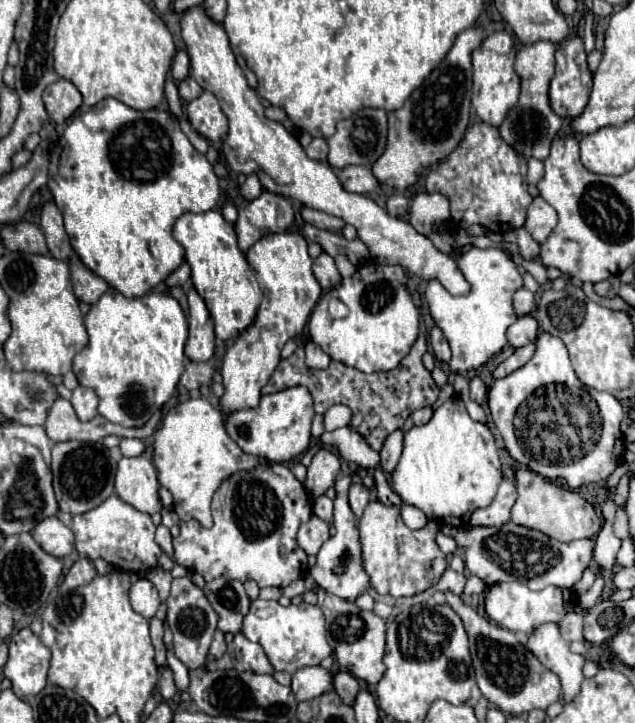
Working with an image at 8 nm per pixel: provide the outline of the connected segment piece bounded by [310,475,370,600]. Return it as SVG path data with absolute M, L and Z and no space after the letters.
M340 476L334 484L336 490L336 498L334 498L334 518L332 524L336 528L336 534L322 544L320 552L318 552L318 560L316 566L310 570L312 578L318 582L320 588L324 588L330 594L336 594L344 600L354 600L356 596L364 594L370 578L362 568L362 550L360 550L360 542L358 542L358 520L352 514L350 506L348 506L348 488L352 484L352 476Z

